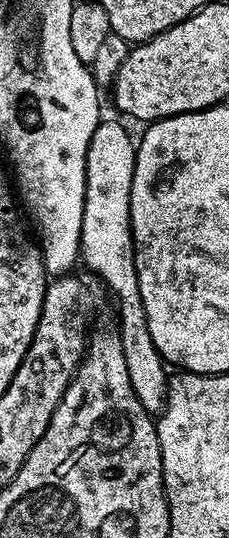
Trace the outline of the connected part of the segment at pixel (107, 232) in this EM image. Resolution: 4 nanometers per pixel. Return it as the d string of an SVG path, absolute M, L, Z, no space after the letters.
M119 123L102 124L95 128L91 144L87 148L85 165L85 203L83 204L83 228L81 229L81 256L84 269L96 274L113 294L117 294L117 314L121 317L119 333L123 344L123 356L127 358L127 376L131 376L131 388L139 398L139 404L147 413L157 416L165 409L165 397L169 391L167 363L155 348L151 332L147 328L147 312L143 308L143 296L139 296L139 280L133 251L131 228L131 180L135 172L137 147Z

